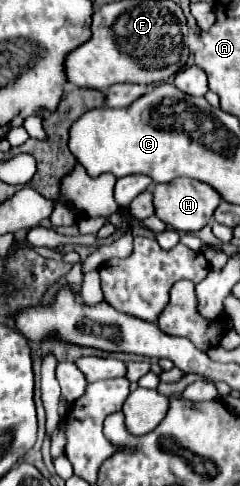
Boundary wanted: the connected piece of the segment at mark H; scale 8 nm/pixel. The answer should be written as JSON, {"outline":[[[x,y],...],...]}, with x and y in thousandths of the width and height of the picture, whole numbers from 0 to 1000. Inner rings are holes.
{"outline":[[[738,366],[696,379],[646,379],[638,383],[638,420],[646,420],[646,444],[671,449],[704,469],[738,477],[821,477],[871,453],[888,449],[896,428],[921,416],[921,399],[896,395],[871,379],[846,379],[829,370],[796,366]]]}

